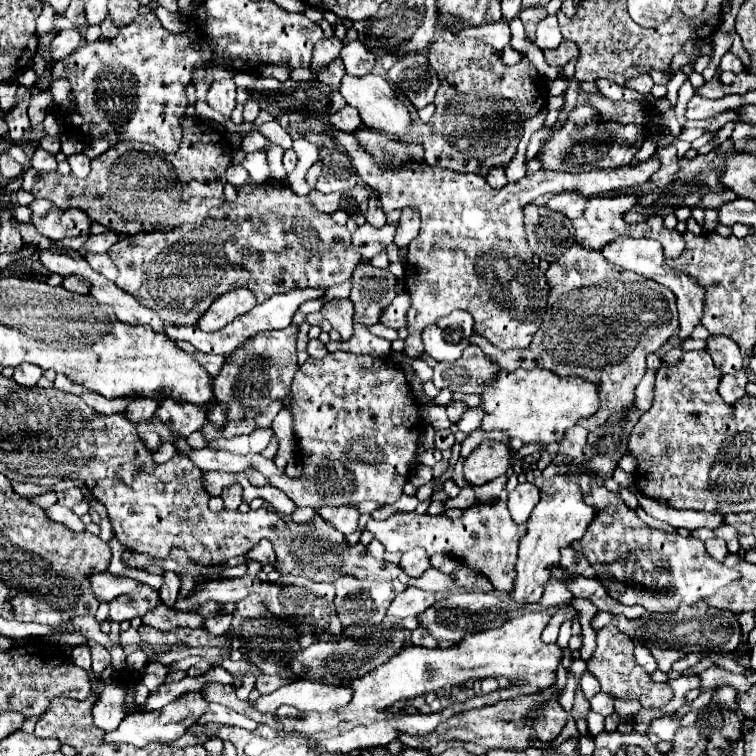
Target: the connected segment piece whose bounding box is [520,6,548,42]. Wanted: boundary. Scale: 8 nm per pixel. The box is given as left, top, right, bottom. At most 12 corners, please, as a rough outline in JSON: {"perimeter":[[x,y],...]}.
{"perimeter":[[544,6],[522,8],[520,20],[534,42],[536,24],[548,16]]}

